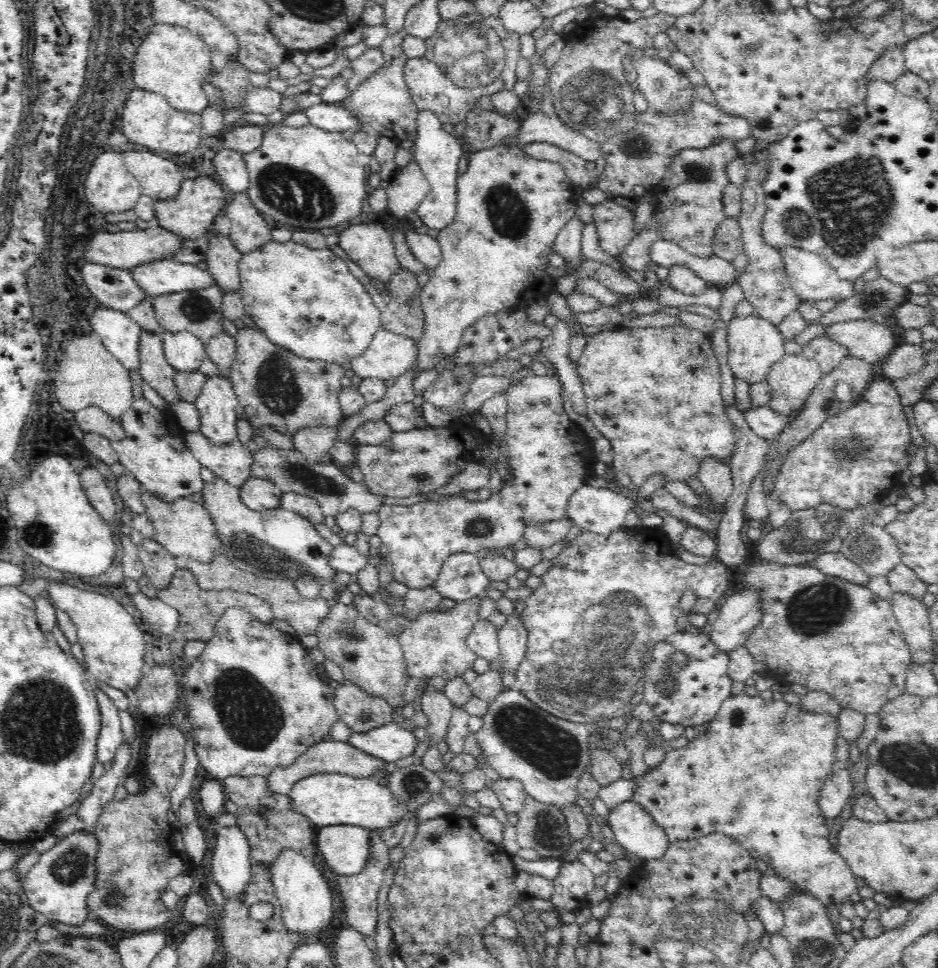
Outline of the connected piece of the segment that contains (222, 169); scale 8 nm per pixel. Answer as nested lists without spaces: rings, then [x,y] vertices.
[[[226,148],[220,149],[216,154],[214,153],[212,163],[225,188],[235,194],[247,192],[249,174],[242,152]]]

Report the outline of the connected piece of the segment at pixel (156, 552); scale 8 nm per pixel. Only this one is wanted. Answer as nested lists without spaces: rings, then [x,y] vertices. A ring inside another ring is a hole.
[[[144,539],[139,548],[140,561],[144,563],[145,575],[157,589],[168,588],[176,568],[176,557],[168,553],[153,539]]]

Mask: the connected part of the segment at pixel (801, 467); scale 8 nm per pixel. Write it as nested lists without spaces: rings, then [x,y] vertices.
[[[885,378],[869,383],[855,406],[828,418],[810,437],[790,450],[780,466],[769,501],[780,500],[792,511],[808,510],[822,503],[852,510],[872,501],[882,501],[890,490],[902,485],[902,476],[914,460],[914,452],[918,448],[911,442],[910,428],[903,408],[892,380]]]

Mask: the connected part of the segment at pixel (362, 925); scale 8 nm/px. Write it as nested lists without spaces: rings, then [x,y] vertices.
[[[370,829],[369,837],[371,849],[369,859],[360,874],[354,876],[338,877],[338,885],[342,893],[342,899],[346,904],[346,921],[348,926],[358,930],[364,937],[374,939],[376,937],[378,912],[377,898],[382,881],[384,880],[384,871],[390,868],[390,849],[386,846],[386,842],[382,840],[382,829]]]

